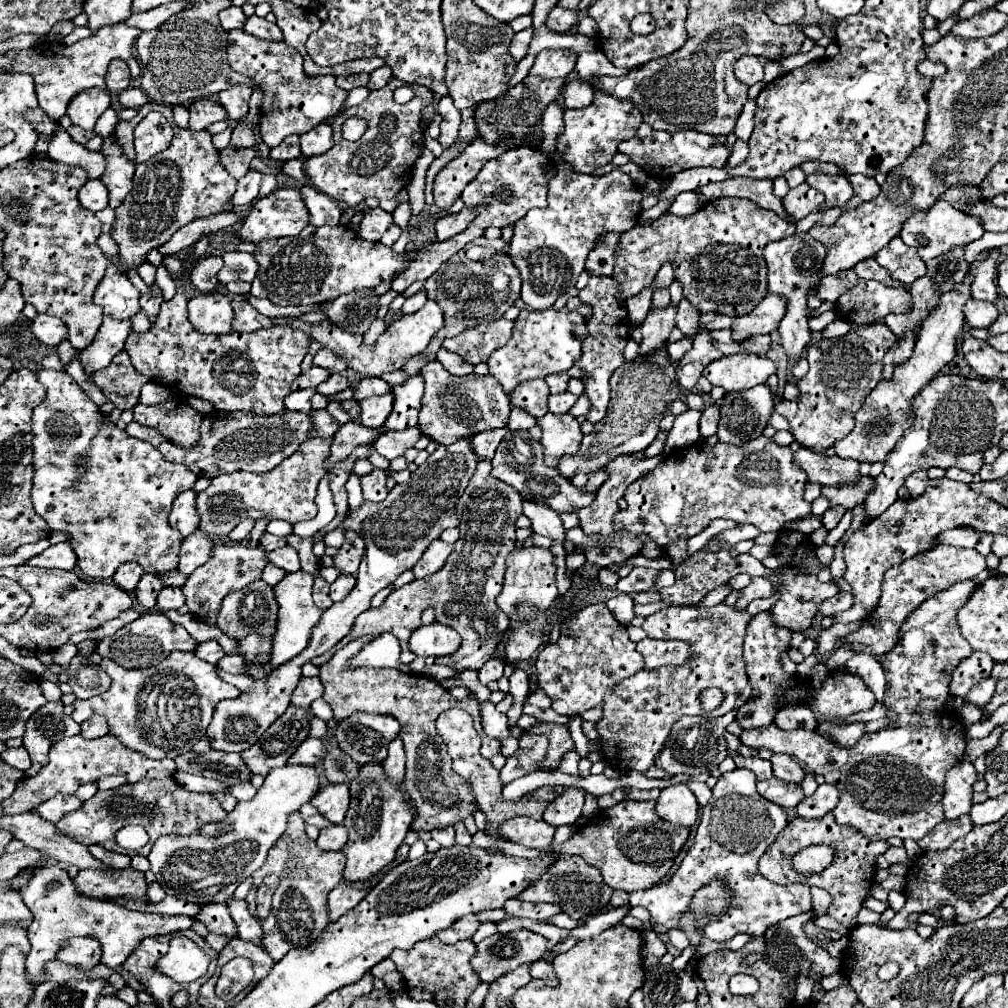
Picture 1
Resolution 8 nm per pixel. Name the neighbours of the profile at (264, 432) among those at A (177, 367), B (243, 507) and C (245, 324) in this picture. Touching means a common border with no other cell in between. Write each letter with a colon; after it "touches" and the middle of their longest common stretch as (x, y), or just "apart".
A: touches (250, 412)
B: touches (262, 472)
C: apart

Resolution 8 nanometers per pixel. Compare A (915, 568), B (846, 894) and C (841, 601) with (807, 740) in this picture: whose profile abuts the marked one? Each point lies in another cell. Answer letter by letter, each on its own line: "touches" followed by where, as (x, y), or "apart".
A: touches (915, 609)
B: touches (856, 829)
C: apart

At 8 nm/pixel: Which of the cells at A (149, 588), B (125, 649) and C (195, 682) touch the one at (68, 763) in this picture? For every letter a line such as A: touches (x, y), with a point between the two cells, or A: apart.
A: apart
B: apart
C: touches (138, 751)

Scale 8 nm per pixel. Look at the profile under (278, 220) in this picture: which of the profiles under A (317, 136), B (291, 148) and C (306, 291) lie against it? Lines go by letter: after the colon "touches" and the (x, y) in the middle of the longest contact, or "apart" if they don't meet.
A: apart
B: apart
C: touches (283, 236)

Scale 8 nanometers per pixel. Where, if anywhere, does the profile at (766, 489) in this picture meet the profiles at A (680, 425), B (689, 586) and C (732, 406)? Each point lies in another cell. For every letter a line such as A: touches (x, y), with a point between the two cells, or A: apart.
A: touches (681, 447)
B: touches (675, 541)
C: touches (742, 443)

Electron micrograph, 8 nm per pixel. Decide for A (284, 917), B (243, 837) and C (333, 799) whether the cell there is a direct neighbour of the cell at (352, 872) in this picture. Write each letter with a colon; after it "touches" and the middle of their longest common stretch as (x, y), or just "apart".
A: touches (345, 864)
B: apart
C: touches (348, 805)

